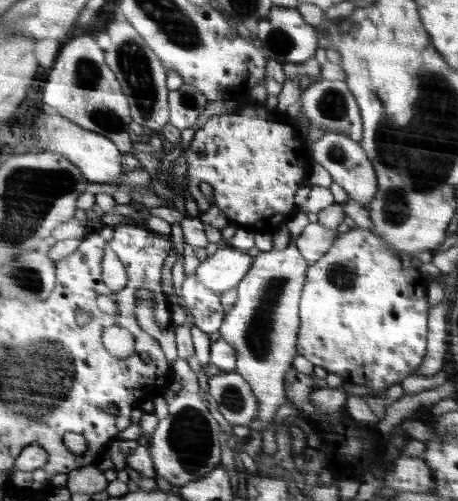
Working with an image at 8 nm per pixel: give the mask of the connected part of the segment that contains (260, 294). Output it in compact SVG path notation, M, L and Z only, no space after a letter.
M293 244L283 250L261 252L261 254L253 257L252 269L236 287L237 302L225 313L225 318L218 330L220 338L235 350L237 358L235 371L249 382L253 393L256 394L257 402L260 403L259 408L257 408L257 419L251 422L244 432L262 434L264 428L273 422L273 417L279 406L287 401L284 379L288 371L292 369L293 358L298 355L297 332L300 330L300 296L304 283L307 281L308 266L304 255Z

